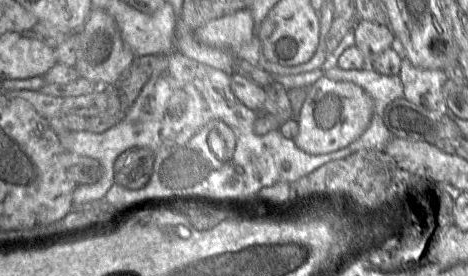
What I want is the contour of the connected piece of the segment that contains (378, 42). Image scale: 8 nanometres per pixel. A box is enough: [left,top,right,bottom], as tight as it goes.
[355,20,397,65]

